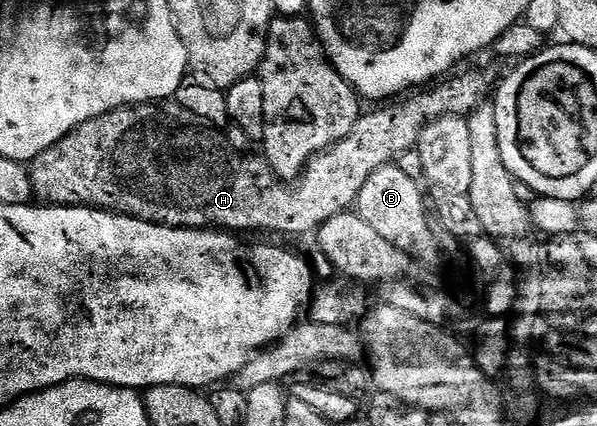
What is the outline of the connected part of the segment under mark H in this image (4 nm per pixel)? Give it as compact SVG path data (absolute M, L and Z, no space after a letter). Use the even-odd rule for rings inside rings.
M479 69L458 73L388 104L391 105L388 109L375 107L372 113L364 112L357 123L353 123L353 131L349 131L345 139L315 154L298 179L290 183L279 180L271 164L262 156L251 157L235 150L228 143L226 132L194 120L185 107L168 99L147 101L143 105L123 105L81 123L30 162L31 185L40 202L50 202L55 207L98 207L116 215L136 217L139 221L168 225L174 229L261 229L265 233L284 233L287 237L314 234L333 215L348 212L358 202L361 187L365 187L365 179L369 179L373 171L398 162L398 157L410 149L412 152L418 146L421 131L430 121L442 117L466 117L492 96L493 81L491 85L489 74Z

